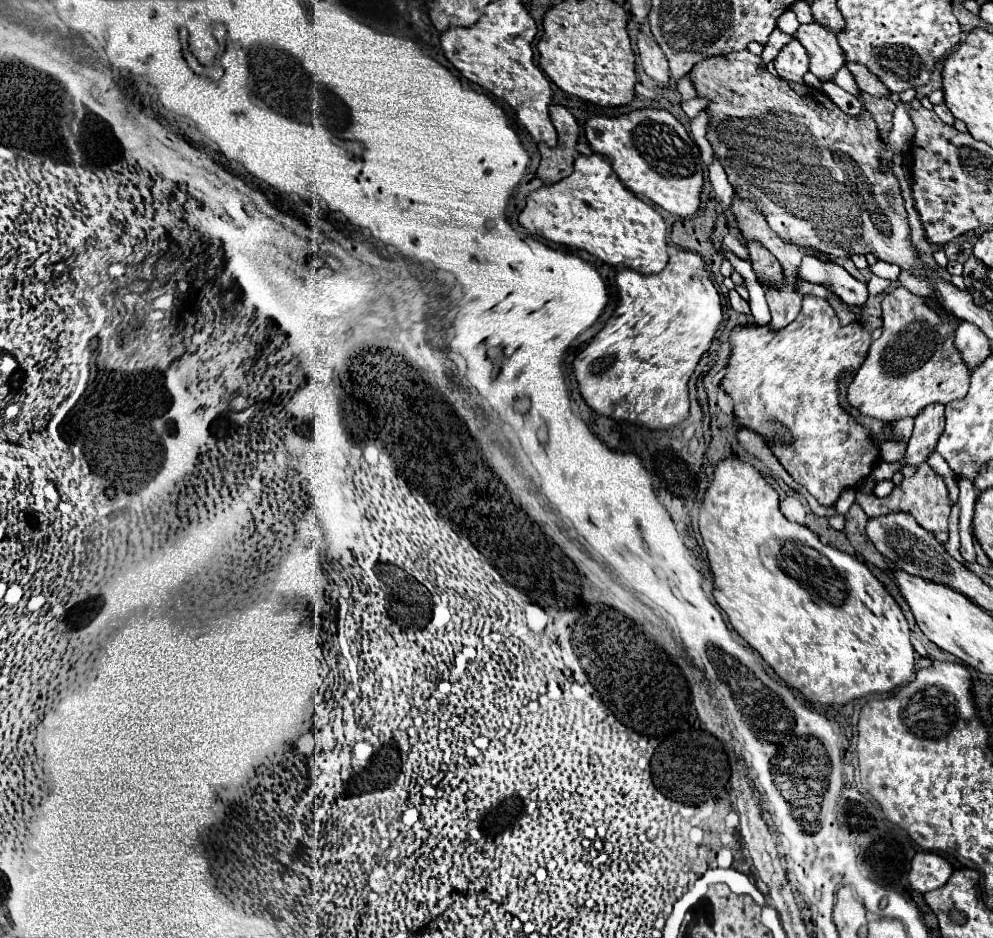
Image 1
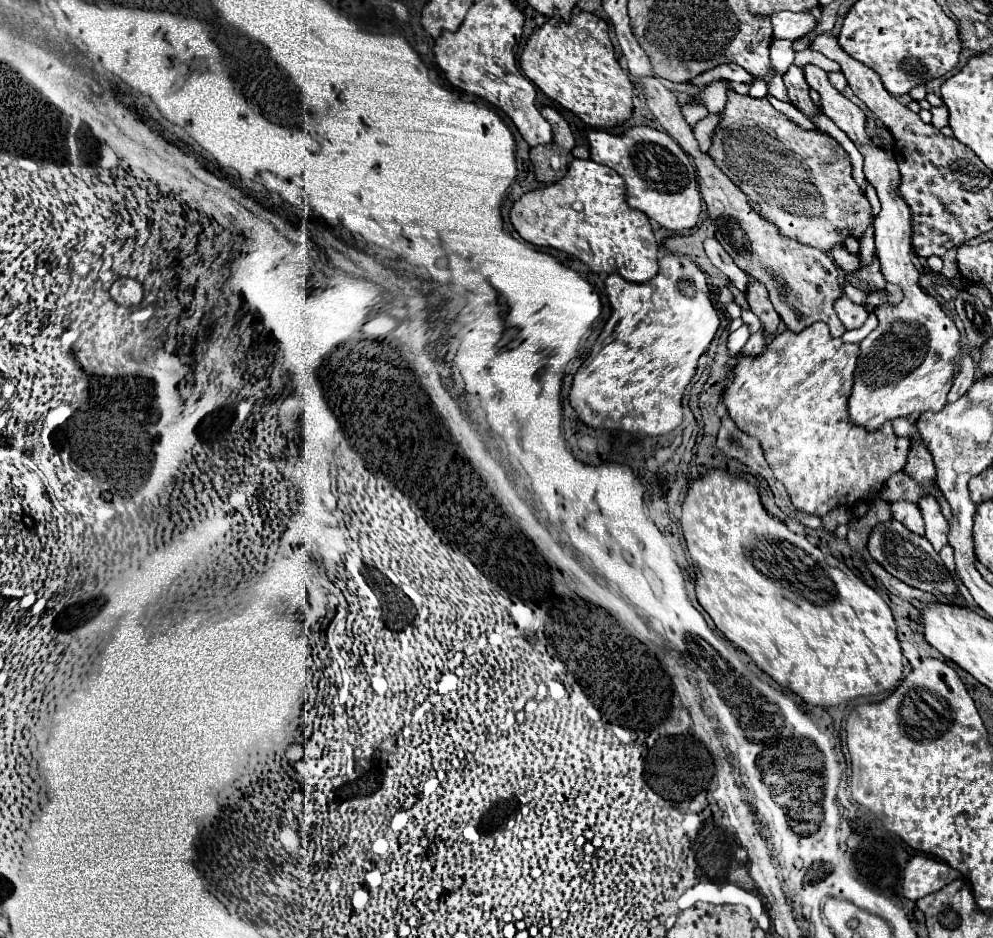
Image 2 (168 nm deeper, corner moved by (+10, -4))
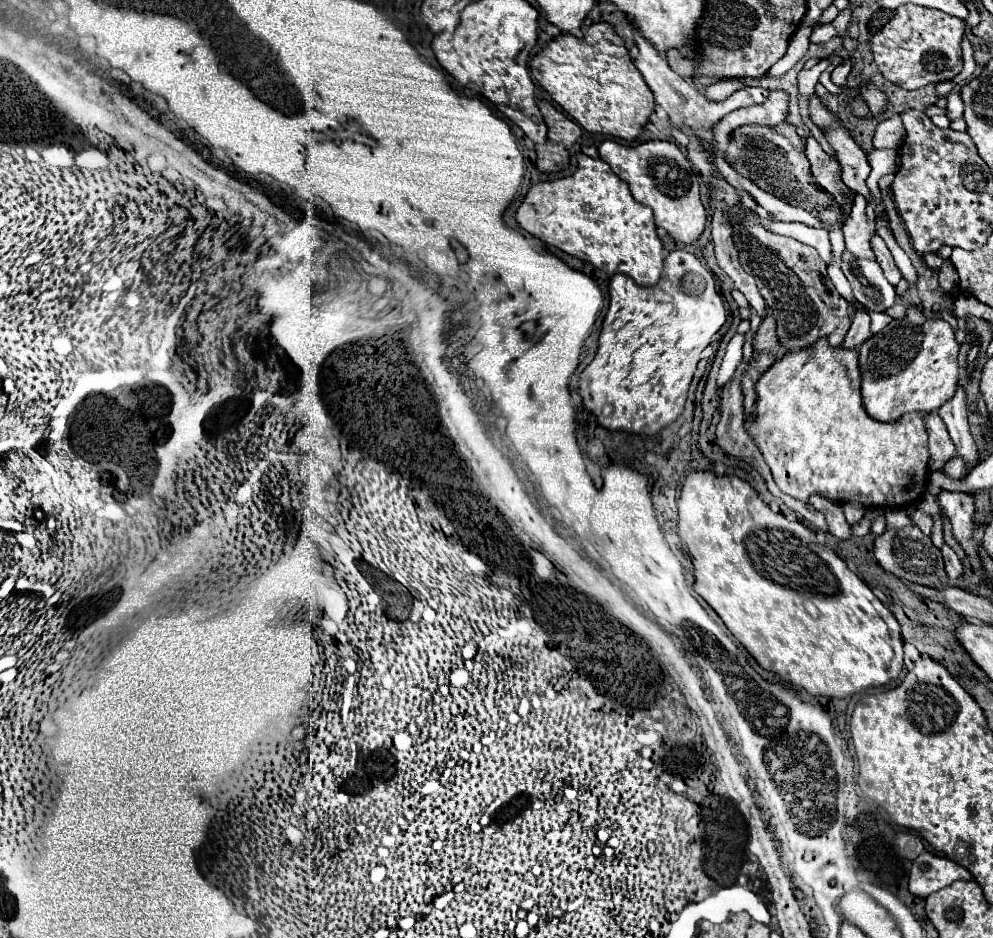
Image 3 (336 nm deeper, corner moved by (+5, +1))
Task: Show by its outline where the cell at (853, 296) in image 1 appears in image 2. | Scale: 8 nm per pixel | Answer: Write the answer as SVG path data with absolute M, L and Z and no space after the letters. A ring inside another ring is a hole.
M840 296L838 304L834 304L834 306L836 306L838 318L840 318L842 324L846 326L846 330L860 328L860 326L866 322L866 318L868 318L868 312L866 312L862 306L858 306L858 304L854 304L852 300L848 300L846 296Z

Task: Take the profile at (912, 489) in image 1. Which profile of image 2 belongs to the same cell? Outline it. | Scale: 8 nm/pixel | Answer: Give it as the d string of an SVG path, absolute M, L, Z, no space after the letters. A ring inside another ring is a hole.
M894 502L892 504L892 516L894 516L894 520L902 522L910 532L920 534L920 536L924 534L924 520L922 520L922 514L920 514L916 504Z

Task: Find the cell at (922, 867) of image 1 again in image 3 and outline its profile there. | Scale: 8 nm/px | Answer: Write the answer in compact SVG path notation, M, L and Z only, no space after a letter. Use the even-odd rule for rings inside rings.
M925 851L913 861L909 873L909 891L917 897L927 897L959 879L969 881L971 873L947 857Z

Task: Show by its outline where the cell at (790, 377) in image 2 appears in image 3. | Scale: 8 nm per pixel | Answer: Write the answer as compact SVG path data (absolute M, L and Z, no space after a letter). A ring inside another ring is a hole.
M821 337L807 349L785 353L755 383L757 401L753 413L745 419L745 429L761 449L777 487L803 503L809 503L811 495L825 497L833 503L855 501L863 507L903 507L915 503L927 485L929 453L923 415L909 413L891 423L871 419L861 405L857 359L857 349L831 347L827 337Z

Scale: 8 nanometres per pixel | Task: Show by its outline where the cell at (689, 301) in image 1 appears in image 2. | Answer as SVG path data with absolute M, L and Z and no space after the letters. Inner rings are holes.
M668 254L660 258L660 272L650 282L632 284L616 272L610 274L606 280L606 294L610 298L610 318L604 324L590 356L574 376L570 404L578 418L592 428L624 430L632 434L638 432L646 436L668 434L682 422L680 400L696 372L698 358L706 352L720 326L720 318L710 302L706 276L688 256Z

